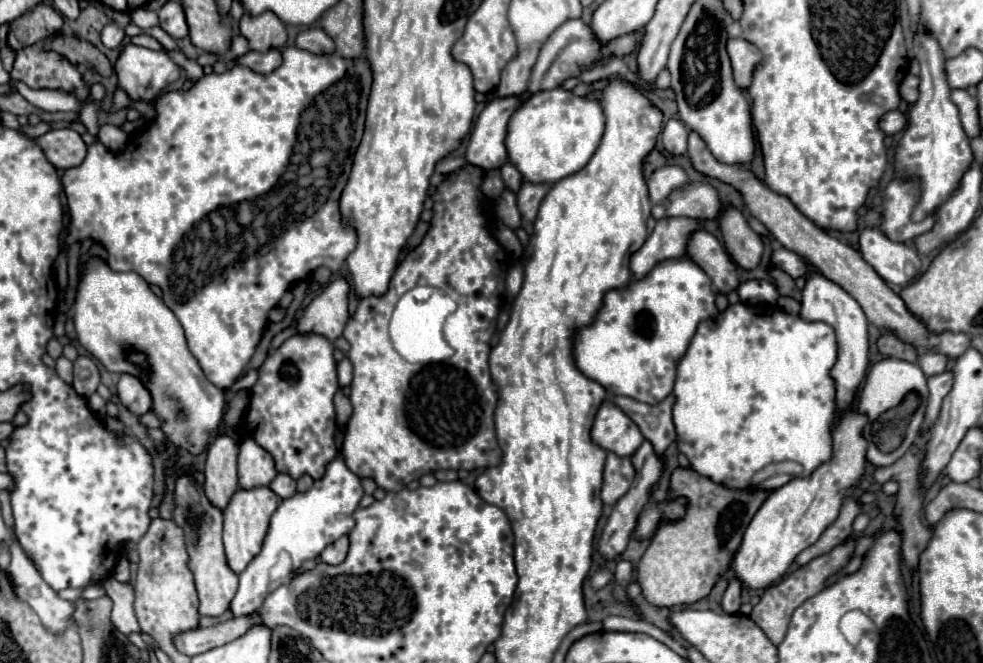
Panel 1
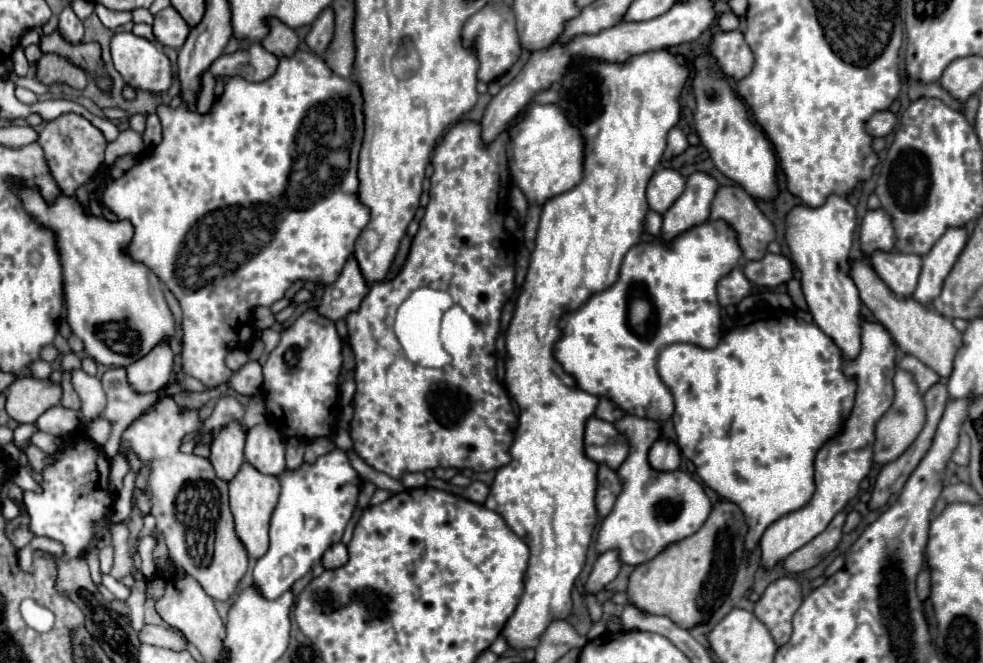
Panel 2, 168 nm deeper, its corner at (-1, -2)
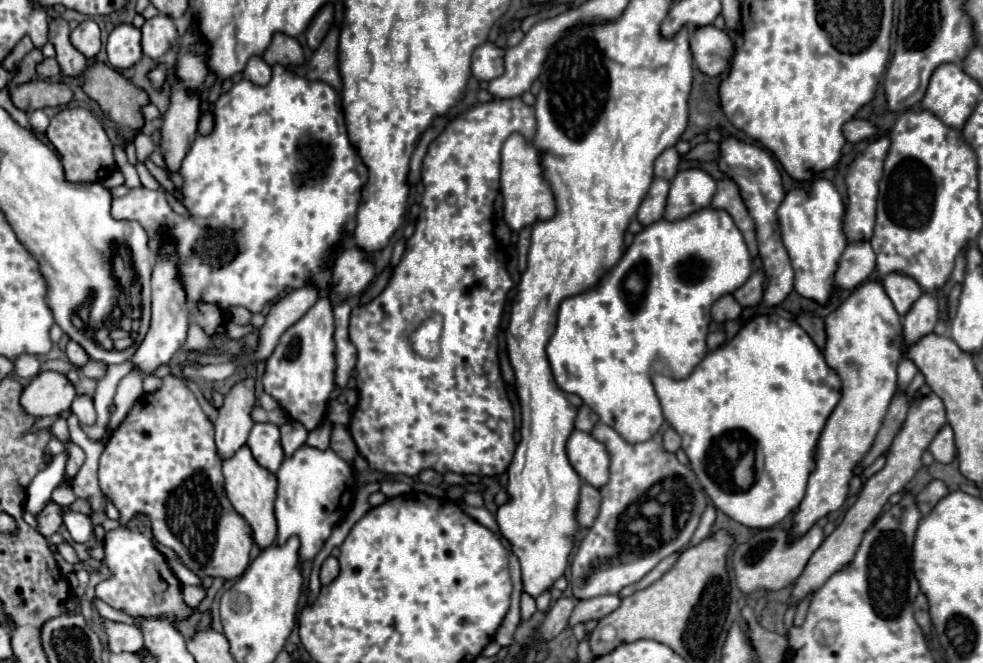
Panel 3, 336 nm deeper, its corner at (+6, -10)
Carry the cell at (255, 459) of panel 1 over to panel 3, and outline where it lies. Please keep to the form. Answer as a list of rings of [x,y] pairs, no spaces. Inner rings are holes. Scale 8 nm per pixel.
[[[254,424],[248,436],[248,448],[256,462],[266,468],[268,472],[276,474],[282,460],[284,452],[280,446],[280,430],[274,424]]]

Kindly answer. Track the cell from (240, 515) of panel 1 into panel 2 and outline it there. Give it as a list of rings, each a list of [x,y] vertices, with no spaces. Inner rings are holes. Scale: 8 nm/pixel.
[[[243,462],[239,472],[229,482],[229,496],[239,540],[245,544],[251,558],[261,558],[269,550],[269,520],[279,498],[279,478],[261,474],[257,468],[251,468],[251,464]]]

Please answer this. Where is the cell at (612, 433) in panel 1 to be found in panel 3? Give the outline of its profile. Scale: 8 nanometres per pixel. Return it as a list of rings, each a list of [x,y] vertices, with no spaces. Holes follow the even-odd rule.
[[[574,430],[568,438],[566,452],[568,452],[570,464],[574,466],[574,470],[584,482],[596,488],[602,488],[608,482],[610,454],[602,442],[594,440],[586,432]]]

